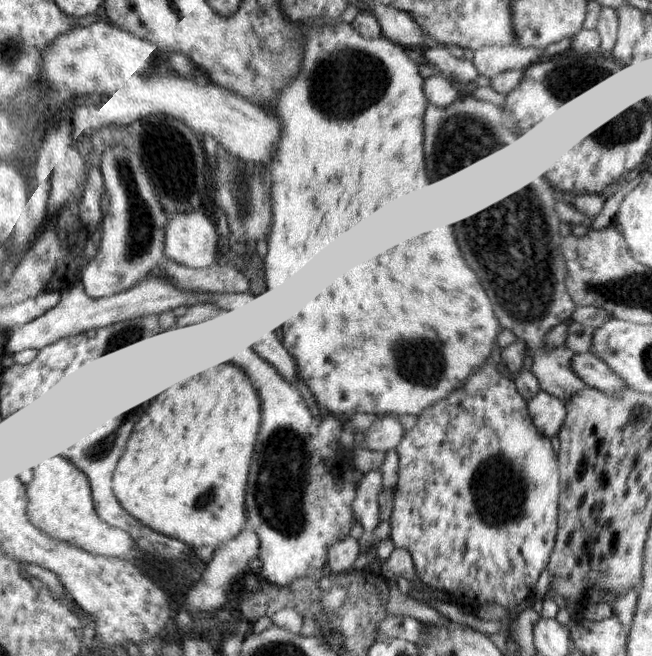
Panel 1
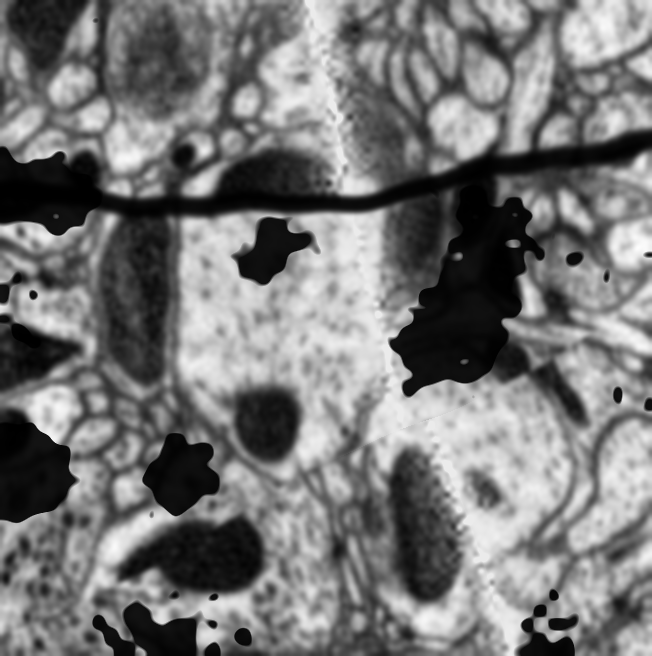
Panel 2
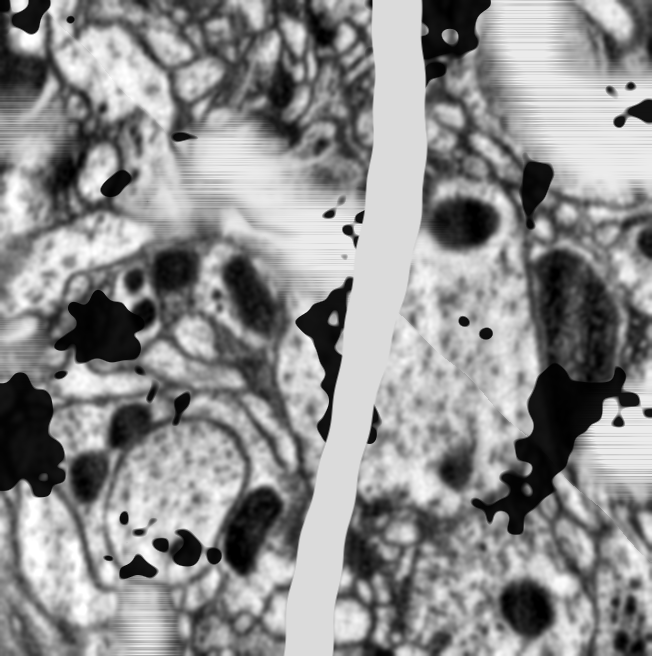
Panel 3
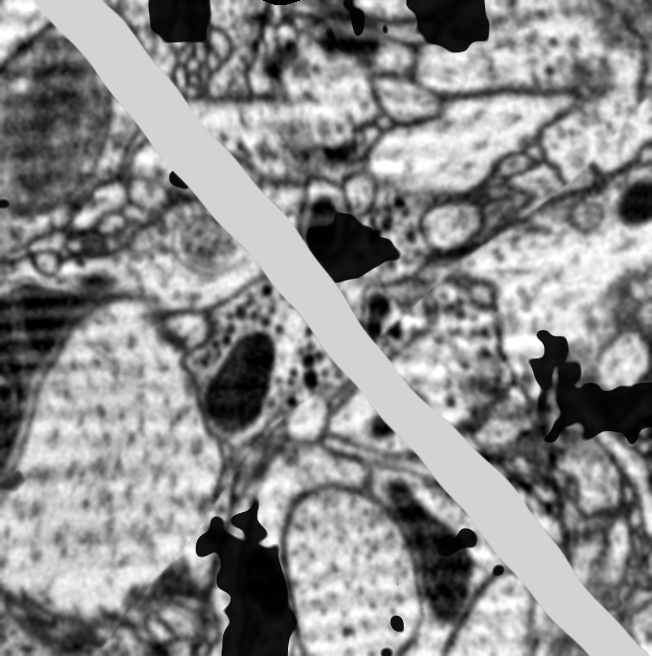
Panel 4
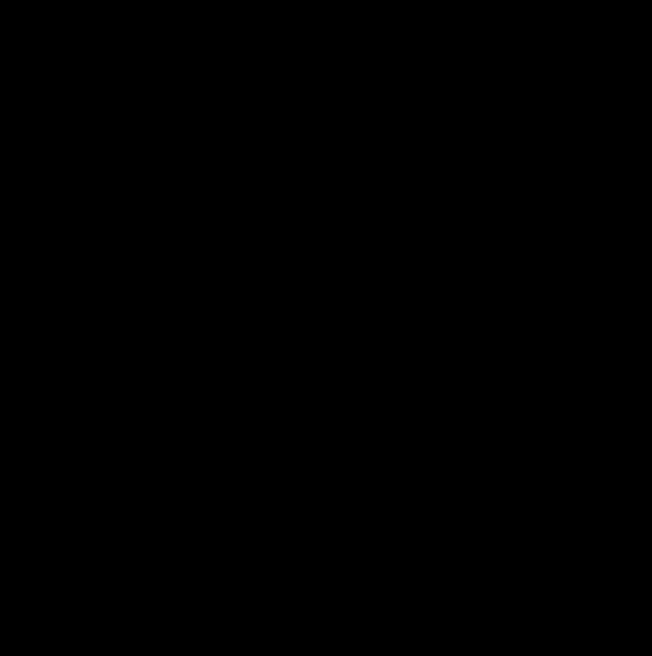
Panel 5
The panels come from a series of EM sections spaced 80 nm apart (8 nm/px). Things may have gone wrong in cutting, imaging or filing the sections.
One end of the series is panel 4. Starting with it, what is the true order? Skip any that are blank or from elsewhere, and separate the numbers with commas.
4, 3, 1, 2

